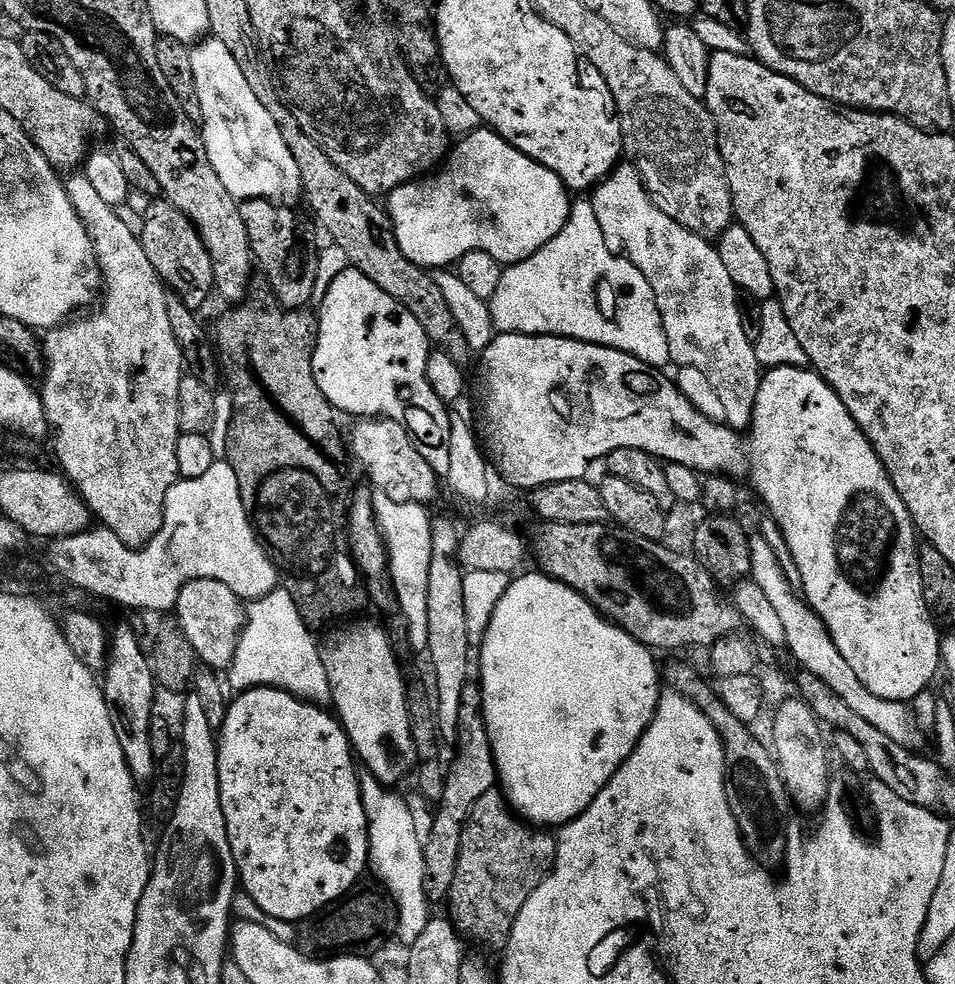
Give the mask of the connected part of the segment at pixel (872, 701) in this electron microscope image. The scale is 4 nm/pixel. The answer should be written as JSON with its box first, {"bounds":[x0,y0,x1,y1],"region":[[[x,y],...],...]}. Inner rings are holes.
{"bounds":[750,538,922,745],"region":[[[762,538],[757,539],[752,545],[752,574],[750,578],[755,584],[762,586],[767,600],[774,605],[774,610],[777,612],[783,628],[786,629],[787,651],[792,651],[793,658],[801,664],[799,667],[805,672],[814,674],[814,678],[822,678],[822,682],[826,682],[826,686],[830,686],[830,690],[840,692],[842,688],[846,706],[850,706],[850,710],[854,710],[854,714],[859,714],[866,722],[870,722],[870,726],[882,730],[882,734],[886,734],[886,738],[894,738],[894,742],[899,744],[915,745],[915,740],[922,735],[922,729],[916,723],[911,707],[907,703],[890,702],[886,698],[878,698],[878,694],[870,694],[870,690],[866,690],[866,686],[862,686],[862,682],[858,682],[858,674],[854,674],[854,670],[845,667],[842,672],[844,659],[842,654],[838,654],[838,646],[834,646],[832,635],[828,632],[826,625],[820,621],[819,616],[798,595],[794,584],[794,589],[792,589],[788,575],[789,573],[780,564],[772,547]],[[840,668],[844,675],[844,688],[840,685]]]}

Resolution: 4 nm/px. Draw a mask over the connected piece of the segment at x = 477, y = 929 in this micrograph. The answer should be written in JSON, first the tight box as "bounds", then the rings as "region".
{"bounds":[446,791,557,949],"region":[[[503,791],[487,792],[474,802],[470,814],[464,820],[458,870],[446,897],[447,915],[461,937],[469,936],[480,944],[489,944],[492,948],[498,947],[497,949],[507,945],[514,922],[522,906],[526,906],[526,898],[530,898],[530,894],[534,894],[534,890],[538,890],[540,883],[552,873],[556,861],[557,837],[548,832],[551,831],[517,818]]]}

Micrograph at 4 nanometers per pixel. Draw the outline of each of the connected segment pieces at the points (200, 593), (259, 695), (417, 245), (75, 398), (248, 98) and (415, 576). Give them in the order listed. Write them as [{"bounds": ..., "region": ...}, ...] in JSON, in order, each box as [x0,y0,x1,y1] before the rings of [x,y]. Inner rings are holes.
[{"bounds":[174,579,246,672],"region":[[[194,579],[179,592],[174,616],[197,659],[215,672],[227,671],[246,619],[243,601],[225,583],[216,579]]]},{"bounds":[218,688,369,922],"region":[[[249,688],[248,691],[239,693],[235,699],[236,701],[232,700],[227,705],[224,725],[218,731],[218,786],[222,798],[222,814],[226,818],[226,834],[236,863],[236,875],[243,891],[247,892],[250,898],[254,898],[254,902],[258,902],[258,906],[262,906],[266,914],[299,922],[315,912],[321,912],[329,904],[340,901],[351,888],[361,883],[360,875],[369,867],[368,819],[360,793],[360,776],[358,771],[356,772],[358,760],[339,719],[321,705],[308,704],[277,688]]]},{"bounds":[386,126,573,270],"region":[[[487,126],[477,128],[475,132],[463,137],[457,144],[460,145],[456,149],[454,149],[455,147],[451,149],[446,163],[439,170],[433,171],[423,178],[412,180],[408,184],[400,184],[387,193],[386,201],[388,200],[388,204],[386,203],[386,211],[388,219],[392,222],[392,233],[396,236],[396,241],[402,250],[402,254],[406,254],[406,258],[410,263],[416,264],[425,270],[444,270],[449,266],[455,265],[456,261],[461,260],[466,254],[485,252],[490,254],[490,258],[497,260],[500,265],[511,266],[522,262],[526,258],[530,258],[538,250],[542,250],[542,246],[546,246],[546,242],[550,242],[550,238],[554,238],[560,233],[562,226],[566,226],[573,201],[571,199],[568,200],[568,196],[570,197],[569,189],[564,187],[563,182],[558,178],[558,174],[546,170],[546,166],[534,162],[529,156],[519,152],[513,144],[508,144]]]},{"bounds":[42,174,186,548],"region":[[[72,174],[69,176],[72,177],[66,180],[68,197],[78,214],[78,218],[84,223],[88,236],[92,239],[92,251],[96,253],[96,260],[100,264],[102,273],[104,301],[101,302],[100,309],[97,312],[89,311],[84,314],[89,314],[89,316],[81,315],[76,318],[81,318],[81,320],[73,319],[71,322],[61,324],[59,328],[50,328],[43,333],[42,347],[46,365],[42,372],[42,377],[44,376],[44,388],[42,387],[44,413],[48,419],[50,440],[56,443],[56,460],[60,463],[58,465],[59,471],[63,473],[68,483],[79,492],[80,497],[84,499],[86,506],[91,510],[93,517],[103,527],[108,528],[114,534],[118,534],[118,538],[122,538],[122,542],[128,548],[143,548],[145,544],[152,540],[152,536],[160,528],[161,522],[164,520],[164,498],[169,490],[176,485],[179,477],[175,446],[177,446],[181,435],[178,426],[178,382],[186,375],[184,349],[180,347],[170,330],[170,318],[166,315],[166,286],[154,270],[154,266],[150,266],[150,258],[146,258],[146,250],[142,250],[139,235],[131,231],[118,218],[116,208],[108,204],[94,191],[94,186],[90,186],[90,182],[84,175]]]},{"bounds":[191,38,302,202],"region":[[[204,38],[191,49],[192,73],[196,87],[195,103],[200,103],[200,120],[204,149],[214,174],[222,178],[222,186],[237,201],[274,200],[296,202],[302,189],[298,165],[286,138],[278,130],[278,122],[270,118],[266,106],[258,102],[246,74],[242,74],[234,54],[214,38]],[[197,47],[197,48],[196,48]],[[204,123],[204,128],[203,124]]]},{"bounds":[374,495,432,650],"region":[[[377,495],[374,500],[376,520],[384,534],[388,547],[388,575],[392,581],[395,603],[400,604],[404,624],[408,627],[408,640],[420,650],[428,646],[428,583],[430,582],[430,558],[432,557],[432,521],[429,509],[423,504],[401,504]]]}]

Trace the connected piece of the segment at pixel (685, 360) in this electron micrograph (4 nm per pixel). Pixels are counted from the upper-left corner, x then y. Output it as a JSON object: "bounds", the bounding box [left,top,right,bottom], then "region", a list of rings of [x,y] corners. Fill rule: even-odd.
{"bounds":[591,162,762,430],"region":[[[621,162],[605,180],[601,180],[591,193],[594,214],[598,217],[598,226],[602,226],[602,238],[606,238],[606,246],[615,256],[626,259],[642,274],[646,274],[646,282],[654,290],[654,298],[658,302],[658,314],[662,318],[662,326],[666,330],[666,342],[670,342],[670,358],[672,364],[680,368],[693,368],[710,381],[714,386],[718,399],[726,410],[723,423],[737,430],[747,430],[752,426],[754,418],[754,402],[758,402],[758,386],[762,375],[762,367],[755,357],[753,341],[746,338],[746,330],[742,330],[742,314],[739,310],[738,289],[730,278],[720,257],[720,249],[711,239],[686,230],[670,214],[662,214],[652,201],[652,195],[644,188],[642,178],[636,165]]]}

